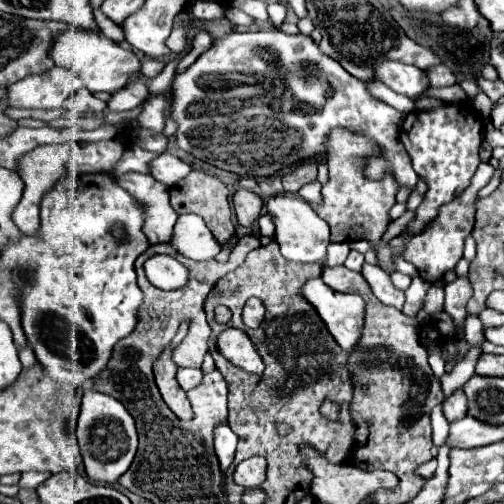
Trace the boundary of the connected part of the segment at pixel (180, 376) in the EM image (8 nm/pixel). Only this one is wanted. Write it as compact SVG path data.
M178 368L176 380L178 380L178 384L180 384L182 390L190 390L192 386L200 384L202 370L198 370L198 368Z

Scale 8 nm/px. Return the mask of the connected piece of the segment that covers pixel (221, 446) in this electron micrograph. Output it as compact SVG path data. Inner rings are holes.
M226 422L216 426L214 448L216 448L216 456L218 456L218 462L220 462L220 470L222 470L222 488L226 486L226 472L228 472L232 460L234 460L236 442L238 442L238 436L230 430L230 426Z

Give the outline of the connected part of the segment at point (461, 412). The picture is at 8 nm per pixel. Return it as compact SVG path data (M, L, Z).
M454 390L452 396L444 402L444 416L448 422L466 416L466 396L462 390Z

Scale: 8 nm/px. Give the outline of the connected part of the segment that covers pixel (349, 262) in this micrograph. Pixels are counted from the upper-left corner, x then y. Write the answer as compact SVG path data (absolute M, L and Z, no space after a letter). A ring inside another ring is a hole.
M350 250L350 254L348 254L348 258L346 258L344 266L346 266L346 268L350 268L350 270L360 272L362 264L364 264L364 256L362 256L360 252L356 252L356 250Z

